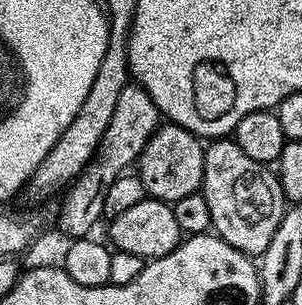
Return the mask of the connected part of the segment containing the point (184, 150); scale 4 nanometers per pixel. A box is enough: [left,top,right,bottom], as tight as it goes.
[138,124,204,203]

